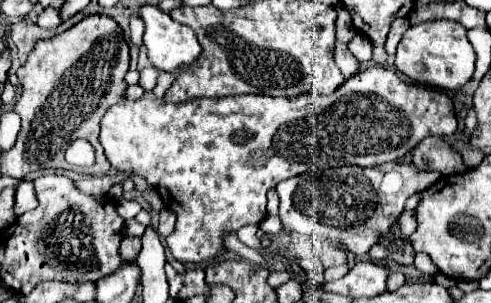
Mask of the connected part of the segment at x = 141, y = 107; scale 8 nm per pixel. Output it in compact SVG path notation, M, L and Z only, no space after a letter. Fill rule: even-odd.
M369 67L359 71L357 75L349 77L333 95L323 97L323 95L299 95L295 99L289 97L263 97L263 95L233 95L233 97L223 97L223 99L193 99L187 103L161 103L159 99L137 99L137 101L119 101L115 103L101 119L101 135L99 141L105 149L105 157L111 163L115 171L121 173L137 173L143 175L155 191L161 193L163 205L177 215L177 225L171 235L167 235L167 247L171 255L179 261L189 261L189 263L201 263L217 257L223 251L223 233L227 231L237 231L243 225L259 225L265 219L265 205L267 205L267 191L273 189L279 181L301 175L305 171L317 171L317 169L331 169L331 167L343 167L343 165L359 165L359 167L373 167L381 165L387 161L399 161L407 151L411 151L423 137L435 135L435 137L445 137L453 135L457 131L457 119L455 119L455 109L451 99L445 93L439 93L435 89L417 85L417 83L407 83L401 81L401 77L383 67Z

